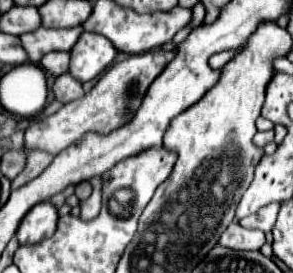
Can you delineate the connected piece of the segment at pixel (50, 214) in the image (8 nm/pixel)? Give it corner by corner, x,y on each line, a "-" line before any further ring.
40,202
34,206
18,226
18,244
36,244
38,240
50,238
56,232
58,210
50,202

